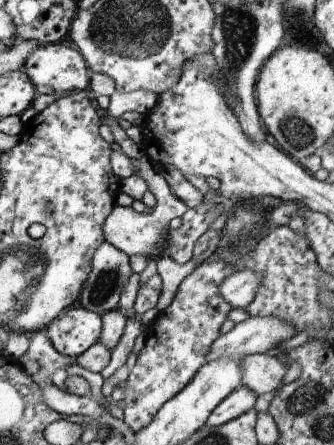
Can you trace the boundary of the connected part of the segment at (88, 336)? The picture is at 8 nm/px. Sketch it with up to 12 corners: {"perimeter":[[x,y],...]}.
{"perimeter":[[68,308],[45,328],[75,359],[101,337],[102,318]]}

